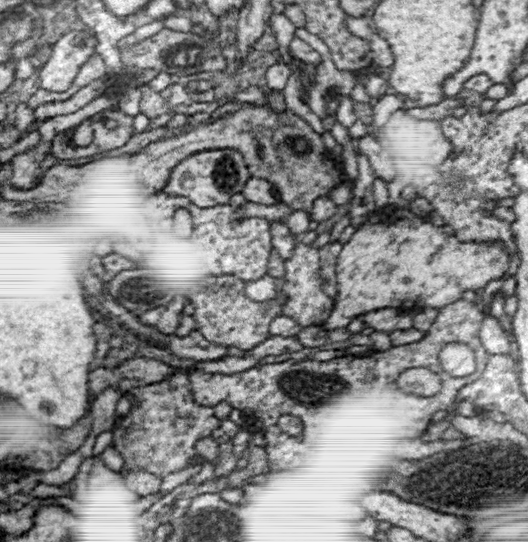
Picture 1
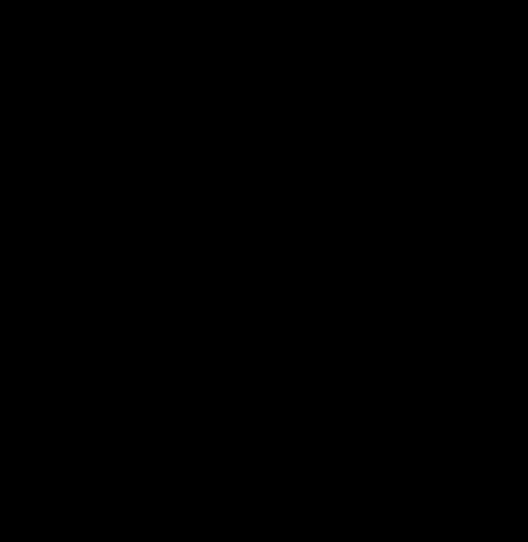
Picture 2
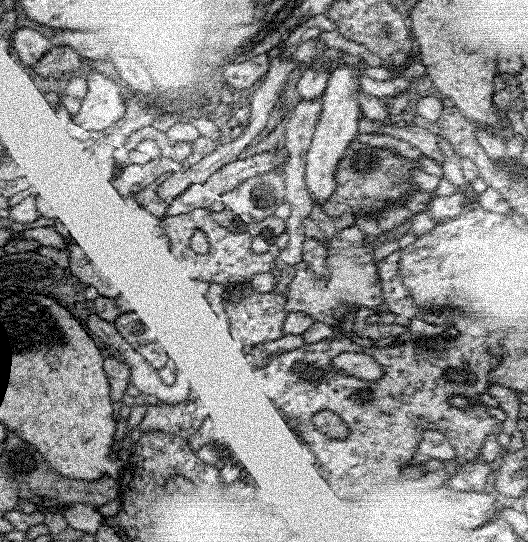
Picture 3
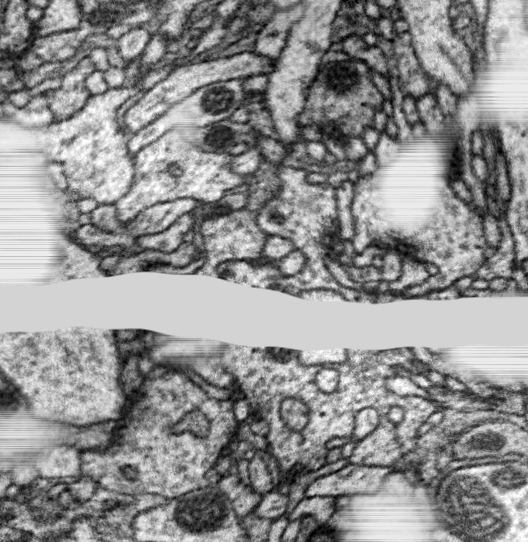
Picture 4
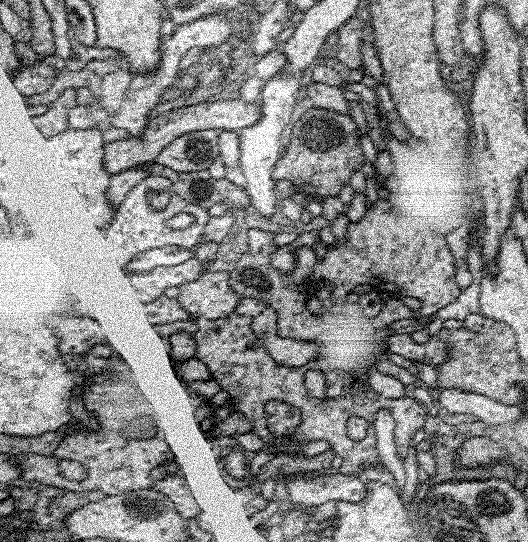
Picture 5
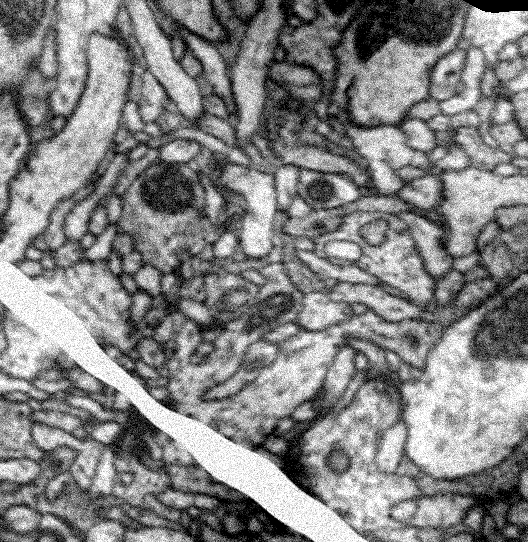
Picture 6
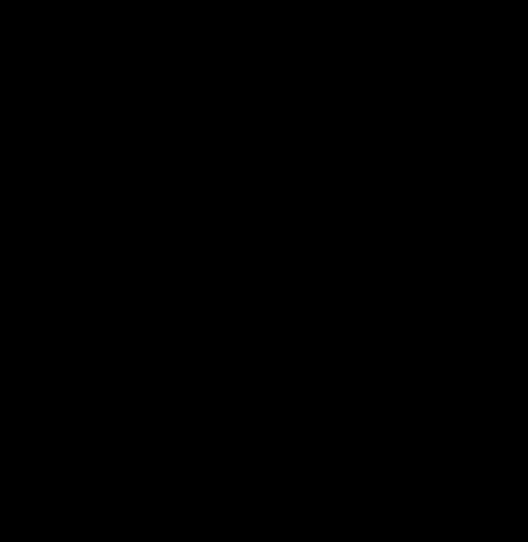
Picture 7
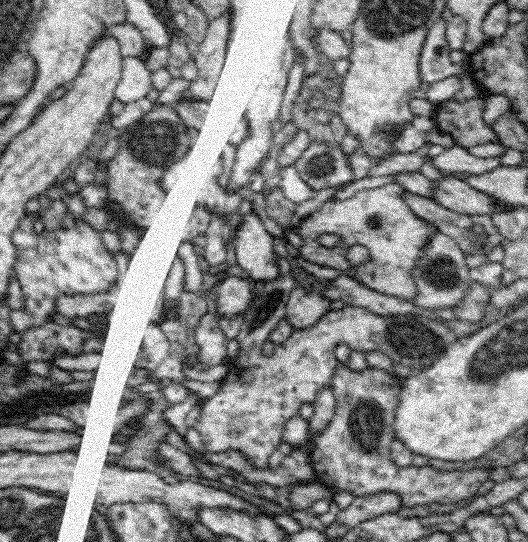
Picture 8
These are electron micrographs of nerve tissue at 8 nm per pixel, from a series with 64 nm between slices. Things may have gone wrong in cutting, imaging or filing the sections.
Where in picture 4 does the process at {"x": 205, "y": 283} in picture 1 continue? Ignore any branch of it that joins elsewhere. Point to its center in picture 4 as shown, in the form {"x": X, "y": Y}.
{"x": 232, "y": 235}

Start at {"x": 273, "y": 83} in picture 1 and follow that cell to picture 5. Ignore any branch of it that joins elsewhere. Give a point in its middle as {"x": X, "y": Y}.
{"x": 267, "y": 27}

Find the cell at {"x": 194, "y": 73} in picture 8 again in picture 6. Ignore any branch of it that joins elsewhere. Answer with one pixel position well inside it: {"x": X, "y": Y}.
{"x": 220, "y": 129}

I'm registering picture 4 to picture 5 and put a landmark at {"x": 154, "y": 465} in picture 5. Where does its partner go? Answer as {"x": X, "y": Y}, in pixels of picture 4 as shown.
{"x": 206, "y": 466}

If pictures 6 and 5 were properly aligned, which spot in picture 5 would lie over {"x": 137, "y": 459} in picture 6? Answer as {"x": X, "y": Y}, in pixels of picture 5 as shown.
{"x": 348, "y": 409}

